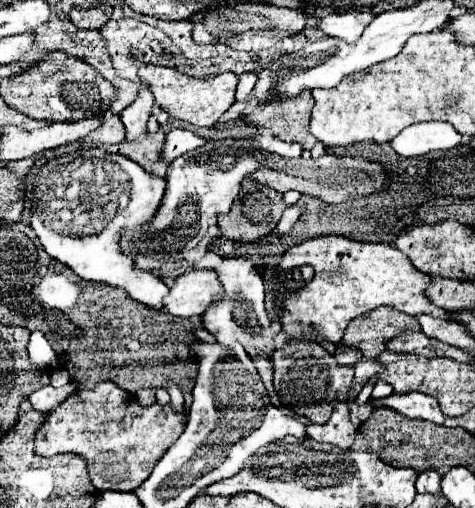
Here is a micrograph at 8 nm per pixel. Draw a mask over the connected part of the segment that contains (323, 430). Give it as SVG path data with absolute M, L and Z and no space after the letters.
M349 399L337 403L331 419L325 425L307 427L307 435L319 443L329 443L341 449L350 449L357 427L351 421L347 421L347 413L349 413Z

